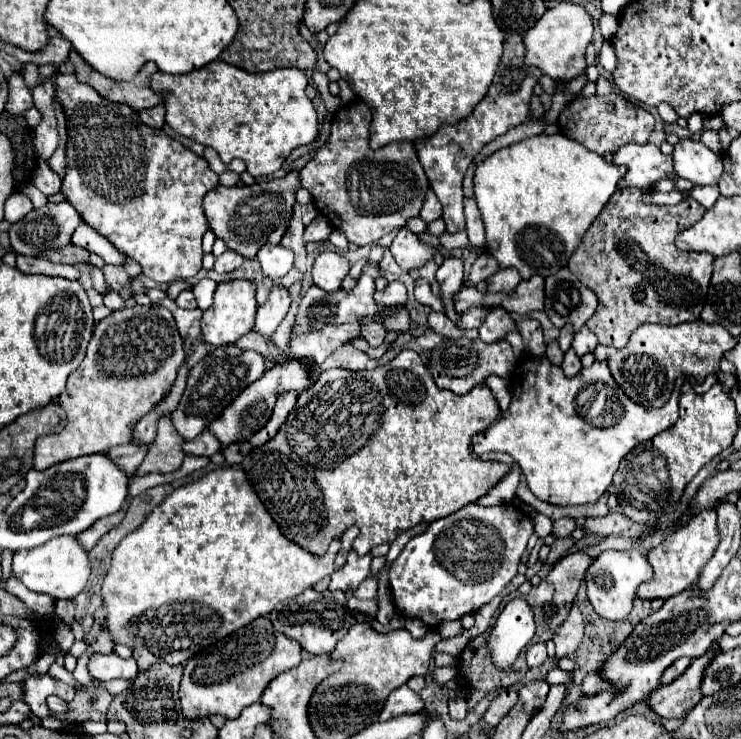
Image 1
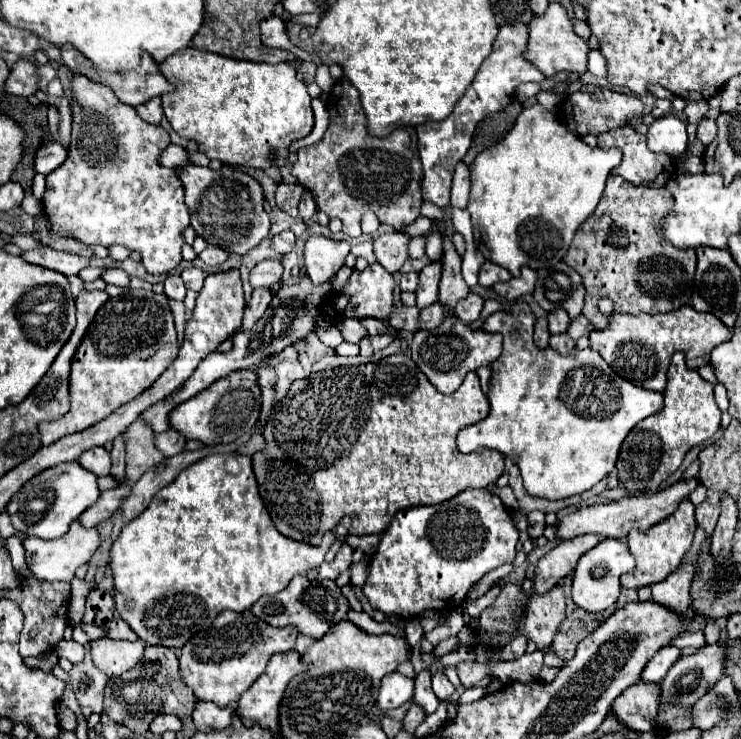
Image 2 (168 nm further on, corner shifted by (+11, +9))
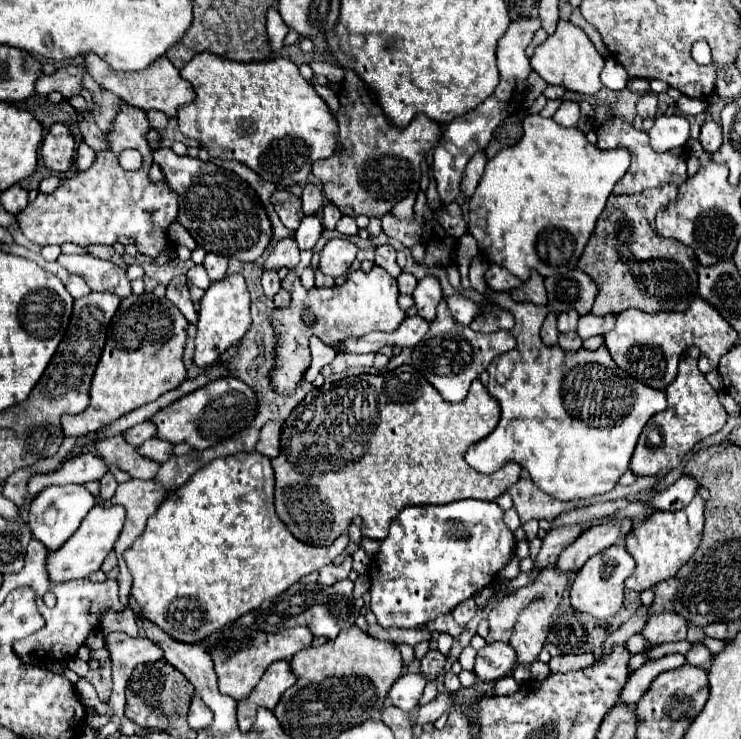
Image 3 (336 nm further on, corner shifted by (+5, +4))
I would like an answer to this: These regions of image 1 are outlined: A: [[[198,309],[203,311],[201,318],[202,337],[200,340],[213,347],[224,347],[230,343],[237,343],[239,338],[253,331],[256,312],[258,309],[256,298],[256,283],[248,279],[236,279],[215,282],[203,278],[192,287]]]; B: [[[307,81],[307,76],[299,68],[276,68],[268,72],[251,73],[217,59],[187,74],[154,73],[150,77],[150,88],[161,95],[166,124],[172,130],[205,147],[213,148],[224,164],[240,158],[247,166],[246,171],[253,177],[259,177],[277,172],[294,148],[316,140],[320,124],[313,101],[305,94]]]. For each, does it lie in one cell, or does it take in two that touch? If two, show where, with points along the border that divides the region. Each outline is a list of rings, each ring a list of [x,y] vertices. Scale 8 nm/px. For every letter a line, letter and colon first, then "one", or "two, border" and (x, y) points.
A: two, border (218, 283), (214, 290), (213, 301), (210, 307), (203, 311)
B: one

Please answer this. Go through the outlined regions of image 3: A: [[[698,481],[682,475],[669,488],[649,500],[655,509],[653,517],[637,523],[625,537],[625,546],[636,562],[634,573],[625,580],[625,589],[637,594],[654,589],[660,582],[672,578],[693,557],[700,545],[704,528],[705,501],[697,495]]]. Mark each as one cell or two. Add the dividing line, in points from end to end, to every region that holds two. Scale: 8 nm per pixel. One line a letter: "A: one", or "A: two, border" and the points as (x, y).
A: two, border (696, 494), (684, 507), (675, 510), (658, 509), (655, 511)

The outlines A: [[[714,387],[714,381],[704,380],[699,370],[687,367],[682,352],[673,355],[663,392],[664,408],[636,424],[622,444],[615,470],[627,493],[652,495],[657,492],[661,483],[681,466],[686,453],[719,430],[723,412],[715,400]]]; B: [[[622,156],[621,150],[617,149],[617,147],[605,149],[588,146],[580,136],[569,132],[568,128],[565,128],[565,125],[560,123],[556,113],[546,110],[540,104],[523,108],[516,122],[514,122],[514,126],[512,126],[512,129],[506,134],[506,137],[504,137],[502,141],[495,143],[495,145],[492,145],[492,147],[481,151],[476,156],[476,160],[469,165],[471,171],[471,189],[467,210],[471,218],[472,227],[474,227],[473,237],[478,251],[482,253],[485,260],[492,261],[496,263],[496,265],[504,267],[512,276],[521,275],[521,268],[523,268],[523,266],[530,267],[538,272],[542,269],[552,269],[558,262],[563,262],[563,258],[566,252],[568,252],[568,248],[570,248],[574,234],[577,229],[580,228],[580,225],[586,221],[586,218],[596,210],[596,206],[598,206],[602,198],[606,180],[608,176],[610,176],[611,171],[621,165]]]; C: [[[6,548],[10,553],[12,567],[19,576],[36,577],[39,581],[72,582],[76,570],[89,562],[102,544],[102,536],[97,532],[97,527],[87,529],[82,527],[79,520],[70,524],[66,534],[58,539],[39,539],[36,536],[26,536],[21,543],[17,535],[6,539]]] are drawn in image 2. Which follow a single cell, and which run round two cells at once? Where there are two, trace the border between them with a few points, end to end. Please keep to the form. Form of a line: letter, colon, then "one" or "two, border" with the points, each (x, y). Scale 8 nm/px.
A: one
B: one
C: two, border (22, 543), (22, 547), (25, 550), (24, 555), (27, 568), (33, 576)

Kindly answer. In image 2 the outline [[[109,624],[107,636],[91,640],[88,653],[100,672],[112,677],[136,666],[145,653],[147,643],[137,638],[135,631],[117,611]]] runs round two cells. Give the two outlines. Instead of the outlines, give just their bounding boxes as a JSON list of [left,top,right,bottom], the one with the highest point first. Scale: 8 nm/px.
[[107,612,137,641],[88,636,147,677]]

